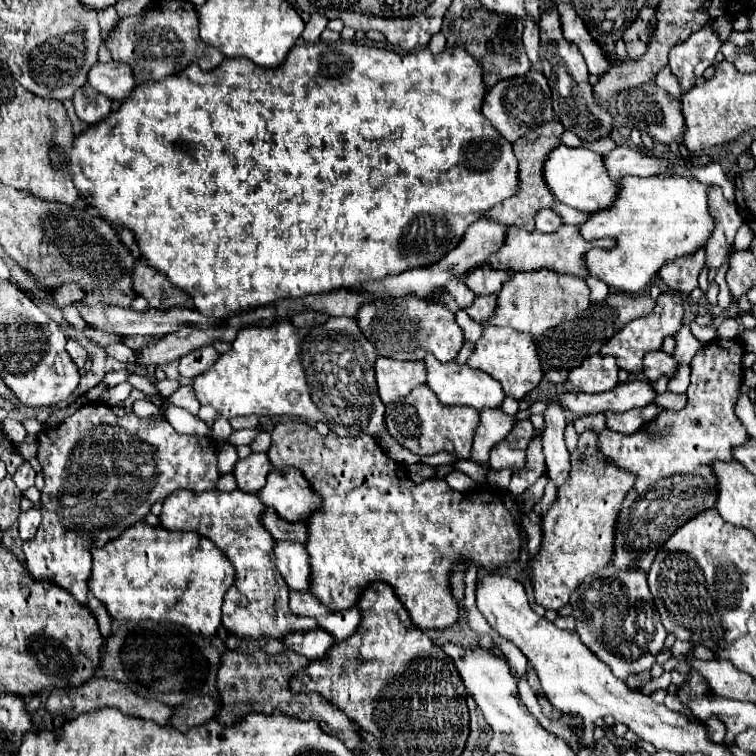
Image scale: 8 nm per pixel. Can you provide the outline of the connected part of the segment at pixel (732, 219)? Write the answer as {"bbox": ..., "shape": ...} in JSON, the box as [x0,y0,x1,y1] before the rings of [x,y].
{"bbox":[706,184,742,268],"shape":[[[710,184],[710,214],[714,214],[714,230],[706,242],[706,266],[720,268],[734,244],[736,230],[742,226],[742,216],[736,204],[726,202],[722,188]]]}

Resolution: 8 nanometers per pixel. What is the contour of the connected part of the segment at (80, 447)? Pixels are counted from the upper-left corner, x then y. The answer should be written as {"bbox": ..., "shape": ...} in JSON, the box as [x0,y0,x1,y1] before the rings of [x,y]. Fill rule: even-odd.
{"bbox":[24,402,220,604],"shape":[[[90,402],[84,404],[78,412],[74,412],[72,416],[68,416],[58,428],[48,430],[48,432],[40,432],[38,434],[38,460],[42,464],[44,470],[44,480],[46,486],[42,488],[42,504],[40,504],[40,512],[42,512],[42,524],[36,532],[36,536],[32,540],[24,542],[24,556],[26,556],[26,568],[32,574],[32,578],[36,580],[50,580],[58,586],[62,586],[64,590],[68,590],[80,604],[88,604],[88,578],[90,578],[90,550],[94,546],[104,546],[108,540],[116,538],[124,528],[132,526],[134,522],[142,520],[144,514],[150,512],[150,506],[154,502],[162,502],[170,492],[174,490],[192,490],[192,492],[206,492],[206,490],[216,490],[216,484],[220,480],[220,470],[218,470],[218,460],[216,460],[216,442],[212,438],[200,438],[200,436],[184,436],[178,434],[172,424],[166,418],[138,418],[134,412],[128,412],[124,416],[116,416],[112,412],[110,406],[106,406],[104,402]]]}

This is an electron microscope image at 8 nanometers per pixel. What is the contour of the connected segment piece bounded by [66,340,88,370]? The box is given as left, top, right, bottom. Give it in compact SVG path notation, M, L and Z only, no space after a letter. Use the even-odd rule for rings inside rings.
M68 340L68 344L66 344L66 350L68 350L68 354L70 354L70 358L74 360L74 364L82 370L84 368L84 364L86 364L86 360L88 360L88 354L86 354L86 350L76 342L76 340Z

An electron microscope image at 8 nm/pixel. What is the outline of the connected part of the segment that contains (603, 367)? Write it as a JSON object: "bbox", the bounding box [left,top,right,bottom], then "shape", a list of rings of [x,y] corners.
{"bbox":[568,354,618,392],"shape":[[[594,354],[570,370],[568,380],[578,392],[608,392],[618,384],[618,366],[612,356]]]}

